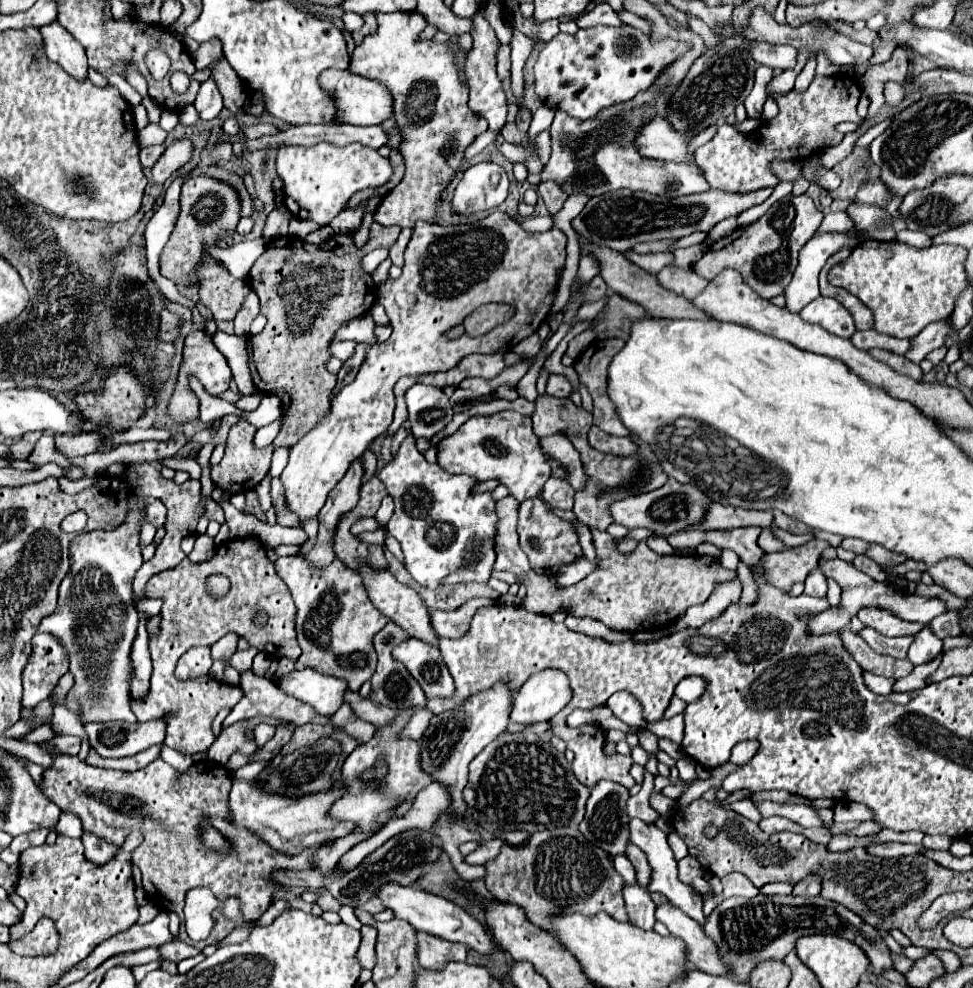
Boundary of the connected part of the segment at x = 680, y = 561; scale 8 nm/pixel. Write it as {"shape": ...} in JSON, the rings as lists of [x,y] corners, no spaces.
{"shape":[[[592,529],[592,535],[594,535],[594,547],[596,547],[596,553],[600,557],[600,565],[596,571],[592,571],[586,579],[582,579],[580,583],[576,585],[570,585],[570,587],[564,587],[560,591],[556,591],[556,579],[554,577],[542,577],[538,573],[534,573],[530,569],[530,575],[520,581],[526,585],[528,589],[528,595],[526,595],[526,601],[522,603],[526,607],[526,611],[532,611],[532,613],[538,613],[538,615],[552,615],[556,613],[562,605],[566,605],[570,609],[572,615],[578,615],[578,617],[592,617],[592,619],[598,619],[602,621],[604,625],[608,625],[610,629],[616,629],[616,631],[636,631],[636,629],[650,629],[650,627],[660,627],[660,625],[666,625],[678,617],[684,615],[684,611],[690,607],[690,605],[698,605],[698,603],[704,603],[710,593],[714,591],[714,587],[722,581],[728,581],[734,577],[734,571],[728,571],[728,569],[722,569],[718,559],[712,559],[712,557],[700,557],[700,555],[658,555],[654,553],[644,541],[638,543],[638,547],[630,553],[630,555],[622,555],[618,549],[616,549],[616,543],[614,539],[606,533],[606,531],[598,531],[598,529]]]}

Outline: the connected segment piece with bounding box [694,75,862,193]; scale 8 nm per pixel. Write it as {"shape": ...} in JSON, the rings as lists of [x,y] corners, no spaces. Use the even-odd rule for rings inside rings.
{"shape":[[[816,75],[808,91],[786,95],[774,95],[780,113],[776,119],[762,123],[752,133],[738,133],[730,125],[720,125],[712,141],[696,149],[696,163],[704,169],[706,181],[712,189],[720,191],[758,191],[764,187],[774,187],[778,177],[768,169],[772,159],[802,159],[824,147],[824,143],[838,145],[842,133],[834,131],[834,125],[840,121],[860,123],[856,115],[856,105],[860,99],[860,85],[848,77],[824,77]]]}

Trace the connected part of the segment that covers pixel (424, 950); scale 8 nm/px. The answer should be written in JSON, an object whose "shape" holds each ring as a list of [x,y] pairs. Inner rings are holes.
{"shape":[[[418,931],[418,951],[416,951],[416,959],[420,963],[420,967],[430,967],[430,969],[440,969],[442,965],[450,963],[450,961],[464,961],[466,959],[466,945],[454,943],[454,941],[446,941],[442,937],[436,935],[428,935]]]}

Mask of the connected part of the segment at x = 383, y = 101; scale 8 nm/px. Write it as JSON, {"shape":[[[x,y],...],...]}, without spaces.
{"shape":[[[326,69],[322,71],[322,77],[318,79],[320,87],[334,97],[336,103],[336,119],[340,123],[350,123],[350,125],[380,125],[384,119],[392,115],[392,97],[386,91],[384,85],[378,81],[360,77],[352,71],[340,71],[340,69]]]}

